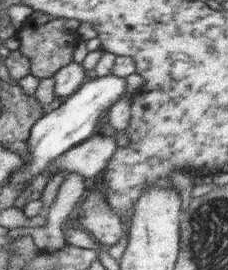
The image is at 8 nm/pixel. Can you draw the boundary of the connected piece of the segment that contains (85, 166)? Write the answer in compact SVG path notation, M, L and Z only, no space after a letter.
M113 136L91 137L57 156L50 164L65 172L76 172L85 179L100 177L117 148Z

